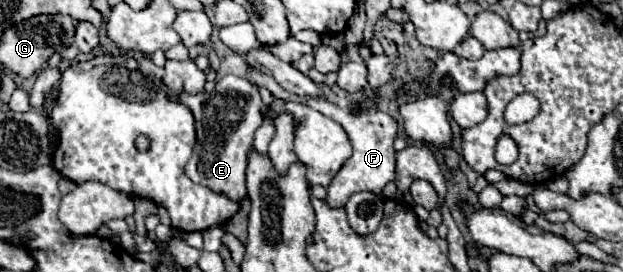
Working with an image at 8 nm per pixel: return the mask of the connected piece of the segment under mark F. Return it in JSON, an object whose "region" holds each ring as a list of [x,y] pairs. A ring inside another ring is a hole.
{"region":[[[249,68],[247,70],[247,78],[251,82],[259,84],[259,86],[265,86],[271,94],[281,94],[281,98],[289,98],[293,102],[305,102],[307,106],[313,106],[321,114],[325,114],[325,116],[333,118],[335,122],[339,122],[345,128],[345,132],[349,134],[351,144],[353,144],[353,154],[341,166],[341,170],[335,174],[335,178],[329,182],[327,196],[325,196],[327,206],[341,208],[341,206],[345,206],[345,202],[349,200],[351,194],[363,192],[363,190],[369,190],[369,192],[379,194],[387,182],[395,180],[395,148],[393,148],[393,140],[397,136],[397,122],[387,112],[381,112],[381,110],[365,110],[365,112],[353,114],[353,112],[343,110],[343,108],[339,108],[339,106],[335,106],[335,104],[331,104],[327,100],[293,98],[293,94],[285,94],[285,90],[281,90],[281,86],[277,86],[277,82],[273,82],[273,78],[269,78],[267,74],[263,74],[263,72],[255,70],[255,68]]]}

